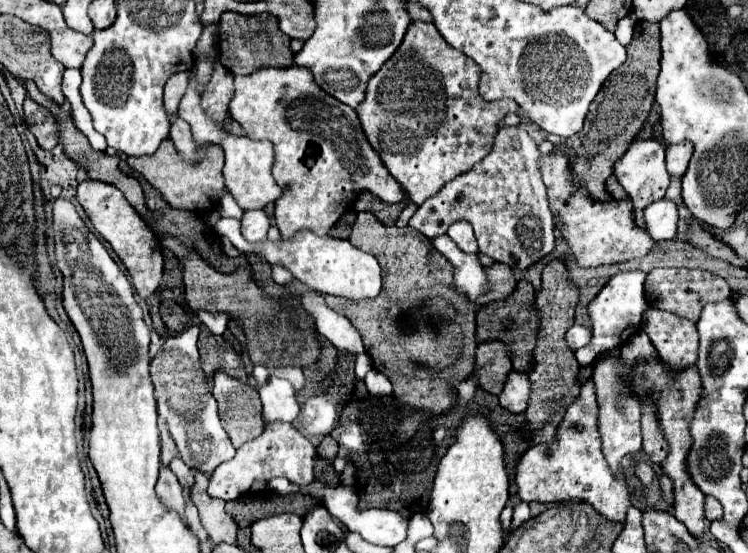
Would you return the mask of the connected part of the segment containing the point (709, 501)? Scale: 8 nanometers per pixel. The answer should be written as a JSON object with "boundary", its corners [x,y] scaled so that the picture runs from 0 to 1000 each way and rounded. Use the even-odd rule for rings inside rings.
{"boundary":[[[944,899],[941,920],[944,920],[944,939],[949,939],[949,942],[965,939],[965,913],[955,899]]]}

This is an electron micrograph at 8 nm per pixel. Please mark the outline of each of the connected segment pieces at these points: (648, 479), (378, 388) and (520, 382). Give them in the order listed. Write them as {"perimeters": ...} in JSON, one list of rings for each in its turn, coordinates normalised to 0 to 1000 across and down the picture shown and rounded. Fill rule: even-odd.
{"perimeters":[[[[853,834],[853,837],[850,837],[848,855],[850,855],[850,863],[858,870],[858,877],[869,877],[869,873],[874,870],[874,863],[877,863],[874,848],[872,848],[869,841],[864,841],[861,834]]],[[[497,667],[497,671],[489,678],[487,693],[489,693],[489,700],[492,700],[495,711],[503,711],[503,714],[524,711],[524,696],[521,696],[521,689],[519,689],[508,671],[503,671],[503,667]]],[[[684,671],[674,707],[668,711],[668,732],[684,747],[703,743],[706,729],[706,675]]]]}

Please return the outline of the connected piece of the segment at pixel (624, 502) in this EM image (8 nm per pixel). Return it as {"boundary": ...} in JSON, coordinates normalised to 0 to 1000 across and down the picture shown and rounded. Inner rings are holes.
{"boundary":[[[791,685],[775,696],[775,714],[757,740],[751,765],[743,776],[738,801],[714,805],[698,823],[690,844],[690,877],[698,906],[722,906],[722,910],[754,910],[762,902],[775,902],[789,910],[807,939],[821,946],[834,946],[844,910],[844,890],[840,884],[840,859],[848,843],[844,823],[832,830],[834,863],[824,863],[813,844],[799,779],[799,725]]]}

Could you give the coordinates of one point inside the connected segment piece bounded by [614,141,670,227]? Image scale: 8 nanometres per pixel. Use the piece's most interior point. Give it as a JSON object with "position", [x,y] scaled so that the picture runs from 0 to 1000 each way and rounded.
{"position":[858,309]}

